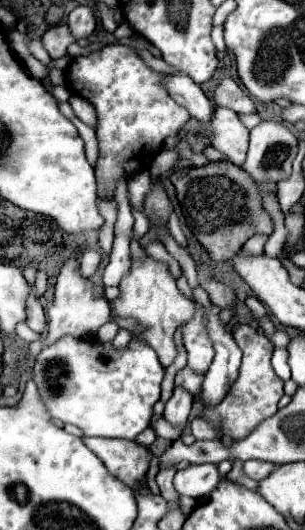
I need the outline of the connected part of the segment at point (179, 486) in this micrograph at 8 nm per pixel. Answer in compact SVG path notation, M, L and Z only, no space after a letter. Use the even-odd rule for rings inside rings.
M190 464L178 470L174 476L174 488L182 496L202 498L208 496L220 482L220 474L214 464Z

